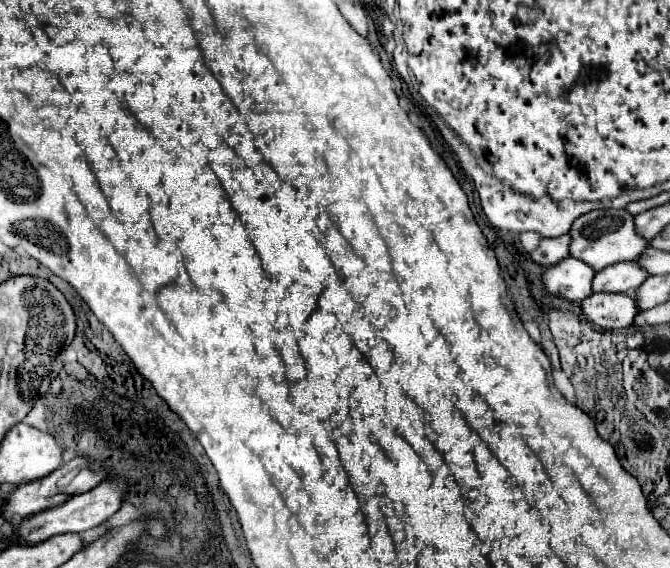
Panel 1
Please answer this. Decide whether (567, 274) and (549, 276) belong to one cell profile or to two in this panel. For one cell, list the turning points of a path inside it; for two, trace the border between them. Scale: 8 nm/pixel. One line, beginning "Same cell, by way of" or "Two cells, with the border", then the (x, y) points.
Same cell, by way of (558, 276)

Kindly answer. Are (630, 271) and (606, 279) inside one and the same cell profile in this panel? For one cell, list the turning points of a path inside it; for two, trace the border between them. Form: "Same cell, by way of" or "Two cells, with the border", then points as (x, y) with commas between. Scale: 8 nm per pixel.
Same cell, by way of (618, 274)

